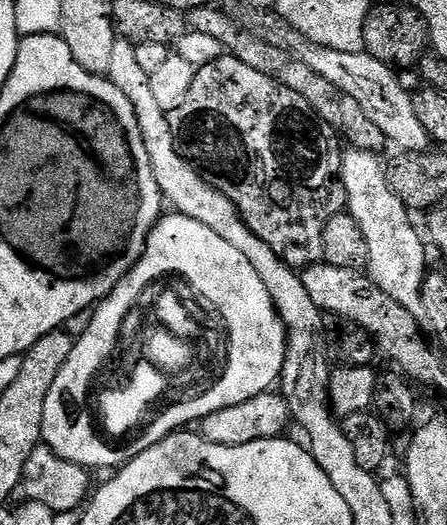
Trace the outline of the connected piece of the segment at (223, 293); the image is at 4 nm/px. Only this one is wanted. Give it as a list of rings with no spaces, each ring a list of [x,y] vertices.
[[[165,213],[153,226],[143,257],[133,266],[131,273],[127,273],[127,277],[115,285],[110,295],[96,304],[91,325],[75,339],[67,365],[59,369],[59,377],[55,377],[55,385],[51,385],[51,393],[47,393],[47,401],[43,405],[41,438],[44,446],[50,447],[59,457],[86,469],[117,469],[125,464],[125,455],[112,455],[110,451],[105,451],[105,447],[93,439],[93,431],[89,431],[89,419],[85,419],[85,382],[89,380],[89,375],[93,375],[93,367],[97,367],[97,363],[109,355],[113,335],[117,335],[117,323],[121,323],[121,315],[125,315],[137,291],[150,284],[153,275],[179,279],[185,277],[186,273],[193,283],[197,283],[197,287],[201,287],[201,291],[205,291],[205,295],[210,295],[225,311],[225,319],[229,319],[229,327],[233,327],[233,360],[221,387],[209,391],[205,399],[189,403],[189,407],[169,411],[169,415],[157,423],[157,427],[149,429],[149,444],[155,445],[174,431],[200,424],[211,413],[219,413],[219,409],[243,405],[243,401],[259,397],[280,380],[289,339],[271,301],[271,293],[267,293],[263,281],[259,281],[259,273],[251,269],[251,261],[247,261],[247,257],[243,257],[243,253],[239,253],[239,249],[233,248],[228,241],[223,241],[223,237],[211,233],[207,225],[199,225],[199,221],[191,221],[191,217],[186,215]]]

